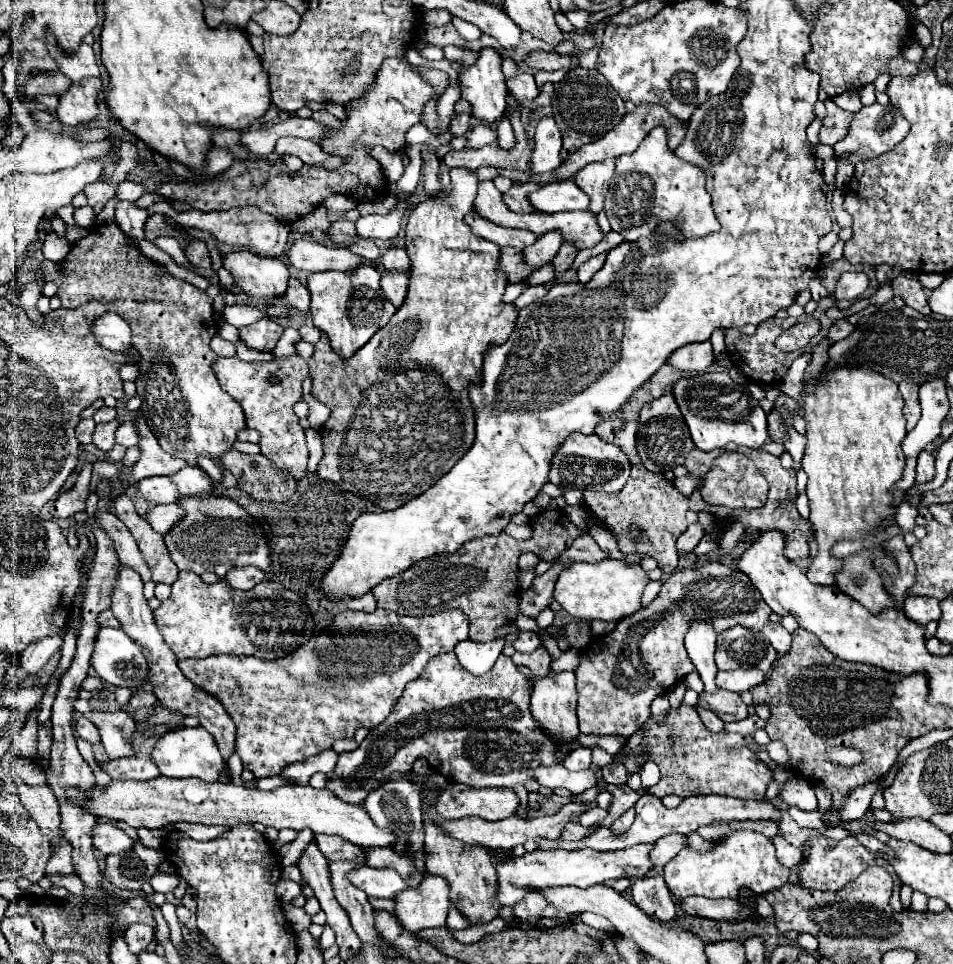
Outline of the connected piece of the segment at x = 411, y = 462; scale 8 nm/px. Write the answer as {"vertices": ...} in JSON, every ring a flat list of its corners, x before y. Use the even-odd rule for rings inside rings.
{"vertices":[[456,167,450,169,450,179,450,189,442,195,426,197,408,217,406,251,412,261,408,275,410,285,402,307,388,325,378,329,350,359,338,357,328,337,322,333,308,361,312,397,332,409,330,419,320,429,324,457,318,465,318,475,338,483,346,491,366,493,362,497,384,511,396,509,424,493,470,449,474,441,474,409,468,397,468,385,482,377,488,347,504,343,518,319,514,303,502,301,508,277,500,271,500,247,476,237,464,221,464,217,474,211,478,175,472,169]]}

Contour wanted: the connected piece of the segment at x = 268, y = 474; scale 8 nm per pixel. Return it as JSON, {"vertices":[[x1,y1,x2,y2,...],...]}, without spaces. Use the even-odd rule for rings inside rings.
{"vertices":[[230,447,228,453,220,457,220,461,236,477,238,487,250,493,254,499,280,503,280,501,288,501,290,495,296,491,296,481,276,471,272,461,268,461,260,453,248,455],[268,463,270,463,270,471,268,471]]}

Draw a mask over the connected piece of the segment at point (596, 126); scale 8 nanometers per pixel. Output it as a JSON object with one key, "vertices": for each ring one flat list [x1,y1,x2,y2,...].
{"vertices":[[578,67,566,73,566,77,560,83,556,83,554,89,556,91,552,95,552,115,556,117,556,123,560,125,562,139,564,139,564,145,560,151,562,159,566,159,572,151,592,141,594,135,582,133,582,131,610,131,626,113,624,101,620,99,620,95,608,85,608,81,604,81,604,77,600,77,596,69]]}

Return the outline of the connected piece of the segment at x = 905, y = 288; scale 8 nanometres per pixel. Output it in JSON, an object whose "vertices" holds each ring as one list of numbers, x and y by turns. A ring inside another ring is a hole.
{"vertices":[[896,277,892,281,892,287,896,289,896,293,904,299,904,303,908,307,914,307,922,315,930,315,932,313,930,307,928,307,926,295,922,295,922,287,920,287,918,279,914,279,914,277]]}

